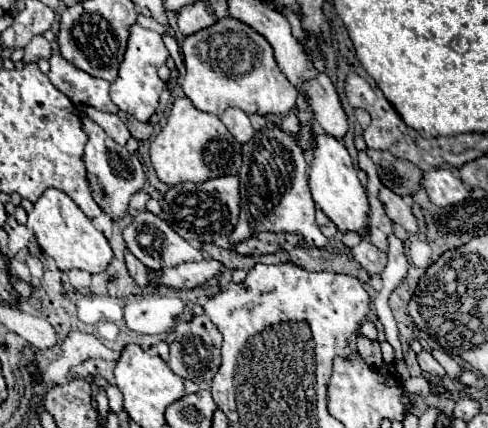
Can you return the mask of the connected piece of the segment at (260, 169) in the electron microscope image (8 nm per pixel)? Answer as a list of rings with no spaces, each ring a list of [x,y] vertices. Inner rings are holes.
[[[279,123],[255,131],[253,139],[243,145],[243,167],[239,169],[241,183],[241,215],[229,241],[239,243],[253,233],[275,231],[295,233],[309,247],[323,249],[327,237],[315,223],[315,203],[307,185],[307,161],[293,133],[283,131]]]

